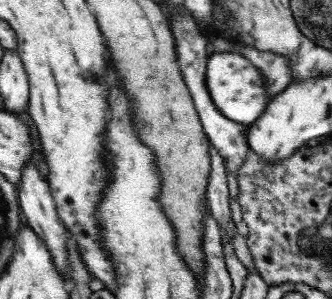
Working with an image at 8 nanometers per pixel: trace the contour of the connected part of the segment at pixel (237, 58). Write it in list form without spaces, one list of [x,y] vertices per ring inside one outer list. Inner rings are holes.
[[[237,51],[213,53],[208,57],[207,65],[207,86],[223,115],[249,127],[264,115],[273,97],[269,97],[261,68]]]

